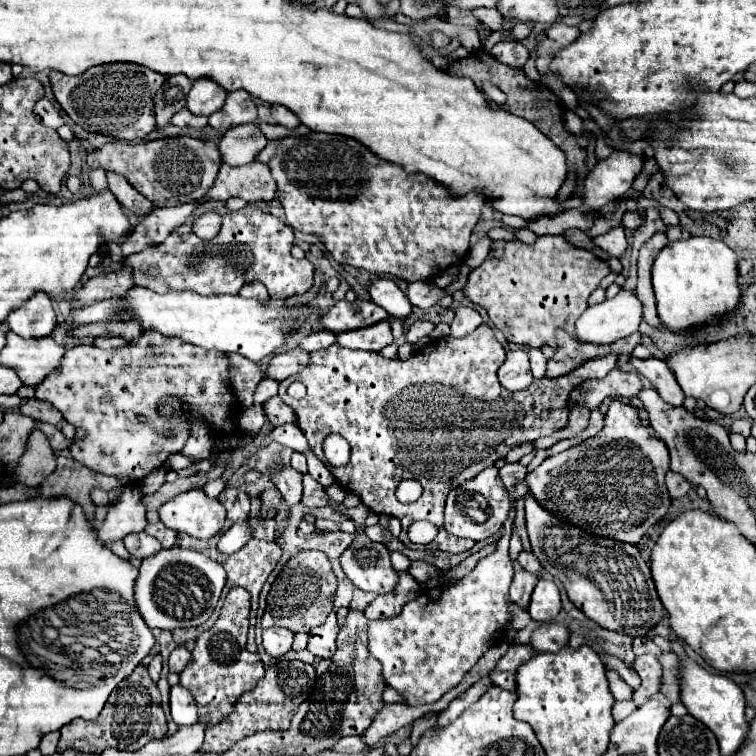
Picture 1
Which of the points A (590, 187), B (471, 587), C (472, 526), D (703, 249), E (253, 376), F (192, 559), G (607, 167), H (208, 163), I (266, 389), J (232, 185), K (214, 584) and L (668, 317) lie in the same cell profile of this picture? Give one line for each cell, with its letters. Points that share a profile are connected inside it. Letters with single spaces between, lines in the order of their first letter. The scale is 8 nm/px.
A G
B
C
D L
E
F K
H
I
J

